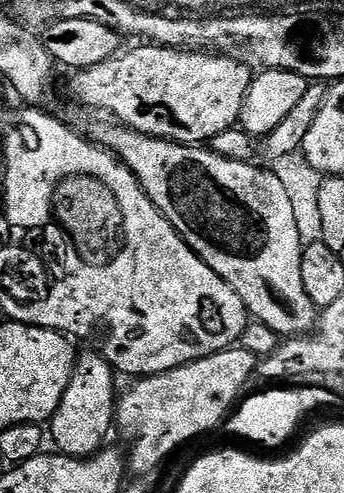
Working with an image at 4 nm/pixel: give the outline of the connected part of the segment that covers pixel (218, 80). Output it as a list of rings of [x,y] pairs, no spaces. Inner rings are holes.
[[[136,46],[140,48],[132,48],[121,51],[119,54],[112,56],[106,62],[98,62],[98,66],[90,66],[89,68],[81,68],[71,73],[72,81],[68,84],[68,92],[80,104],[85,104],[88,108],[101,108],[104,112],[109,112],[109,117],[115,118],[125,128],[133,128],[147,136],[154,138],[162,138],[163,140],[172,140],[176,144],[191,144],[193,146],[207,145],[218,134],[222,134],[222,130],[230,130],[237,127],[240,111],[242,110],[242,102],[244,95],[248,89],[248,84],[254,75],[253,69],[247,64],[235,60],[233,56],[218,56],[215,52],[183,52],[182,50],[174,50],[173,48],[158,48],[155,46]]]

